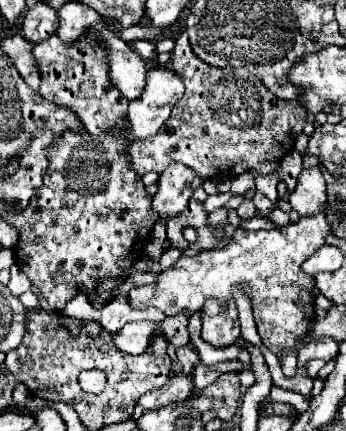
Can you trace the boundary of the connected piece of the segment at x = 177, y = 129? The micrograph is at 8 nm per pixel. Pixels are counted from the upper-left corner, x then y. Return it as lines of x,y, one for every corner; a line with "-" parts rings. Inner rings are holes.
186,33
176,39
170,67
184,81
186,93
156,135
130,145
132,169
140,177
150,171
162,173
170,163
178,161
194,169
198,177
232,179
258,163
282,161
294,149
294,141
302,133
308,115
304,103
298,103
298,99
278,99
246,67
220,69
202,63
190,51

